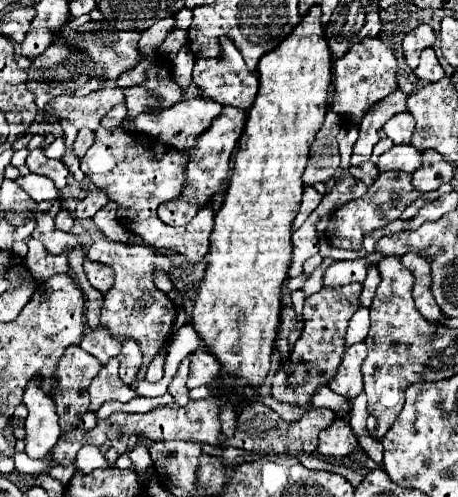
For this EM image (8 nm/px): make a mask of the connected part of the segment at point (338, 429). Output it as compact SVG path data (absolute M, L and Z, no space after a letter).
M334 421L326 431L322 431L318 453L342 457L342 455L348 455L354 449L354 445L356 445L356 437L352 431L348 431L348 423Z

